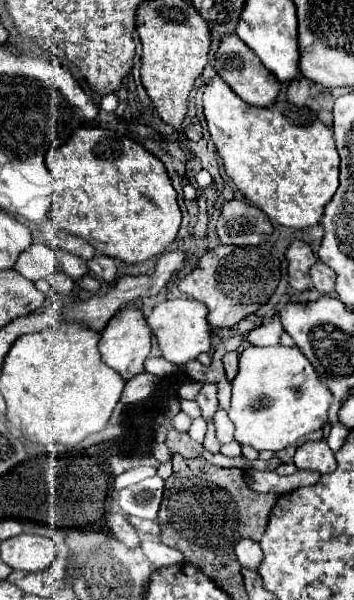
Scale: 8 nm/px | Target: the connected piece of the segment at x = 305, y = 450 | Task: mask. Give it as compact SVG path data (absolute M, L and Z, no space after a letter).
M326 440L318 442L306 442L296 450L294 464L300 470L316 470L320 474L328 474L336 470L336 458Z

